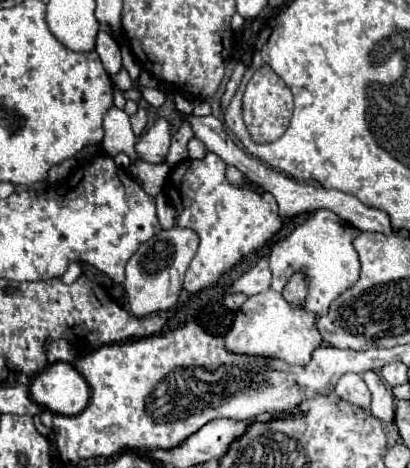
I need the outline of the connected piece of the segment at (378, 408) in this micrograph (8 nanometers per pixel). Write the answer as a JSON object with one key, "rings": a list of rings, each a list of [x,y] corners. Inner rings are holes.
{"rings":[[[374,371],[364,373],[364,381],[372,393],[372,415],[384,423],[390,423],[394,417],[394,395],[392,389],[382,381],[382,377]]]}

